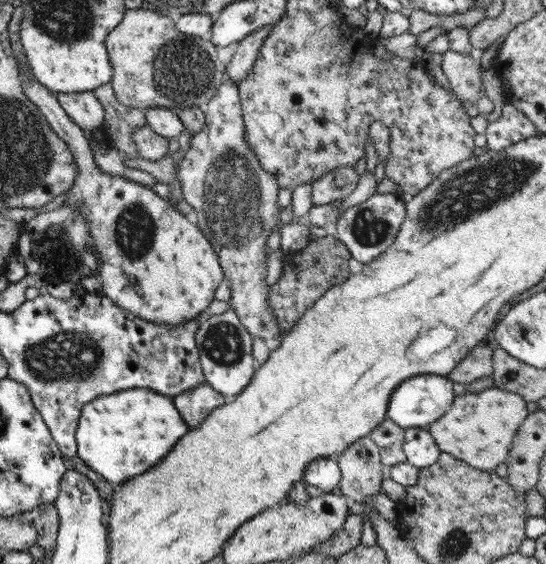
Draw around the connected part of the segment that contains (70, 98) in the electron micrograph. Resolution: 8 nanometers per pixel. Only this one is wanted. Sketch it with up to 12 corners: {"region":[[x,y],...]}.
{"region":[[92,91],[56,93],[66,116],[86,133],[104,122]]}

